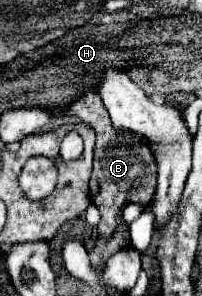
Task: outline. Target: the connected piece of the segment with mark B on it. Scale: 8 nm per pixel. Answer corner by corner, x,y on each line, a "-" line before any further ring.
95,90
85,92
77,102
73,102
67,114
77,116
81,122
89,124
97,132
95,162
91,174
91,200
101,212
101,222
97,226
99,238
111,238
119,226
117,216
123,210
123,206
131,202
147,206
153,198
155,176
157,176
157,164
153,152
141,134
117,134
117,130
109,120
107,108

